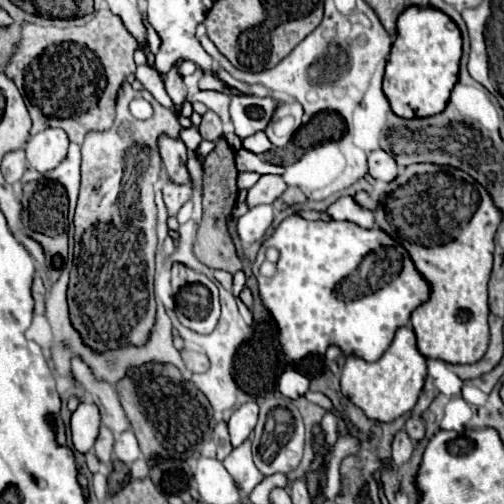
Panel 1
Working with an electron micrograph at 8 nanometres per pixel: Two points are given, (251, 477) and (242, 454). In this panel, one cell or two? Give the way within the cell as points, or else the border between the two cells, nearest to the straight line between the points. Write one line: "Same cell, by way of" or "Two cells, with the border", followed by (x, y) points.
Same cell, by way of (248, 466)

